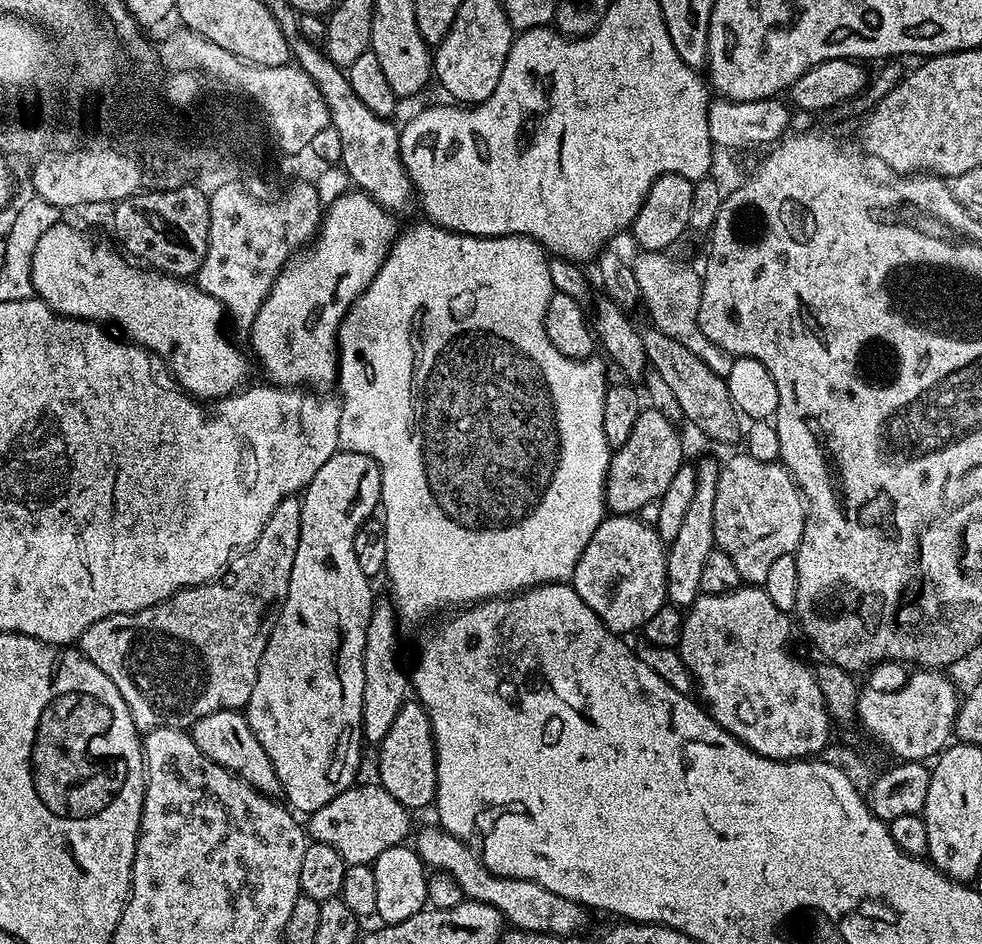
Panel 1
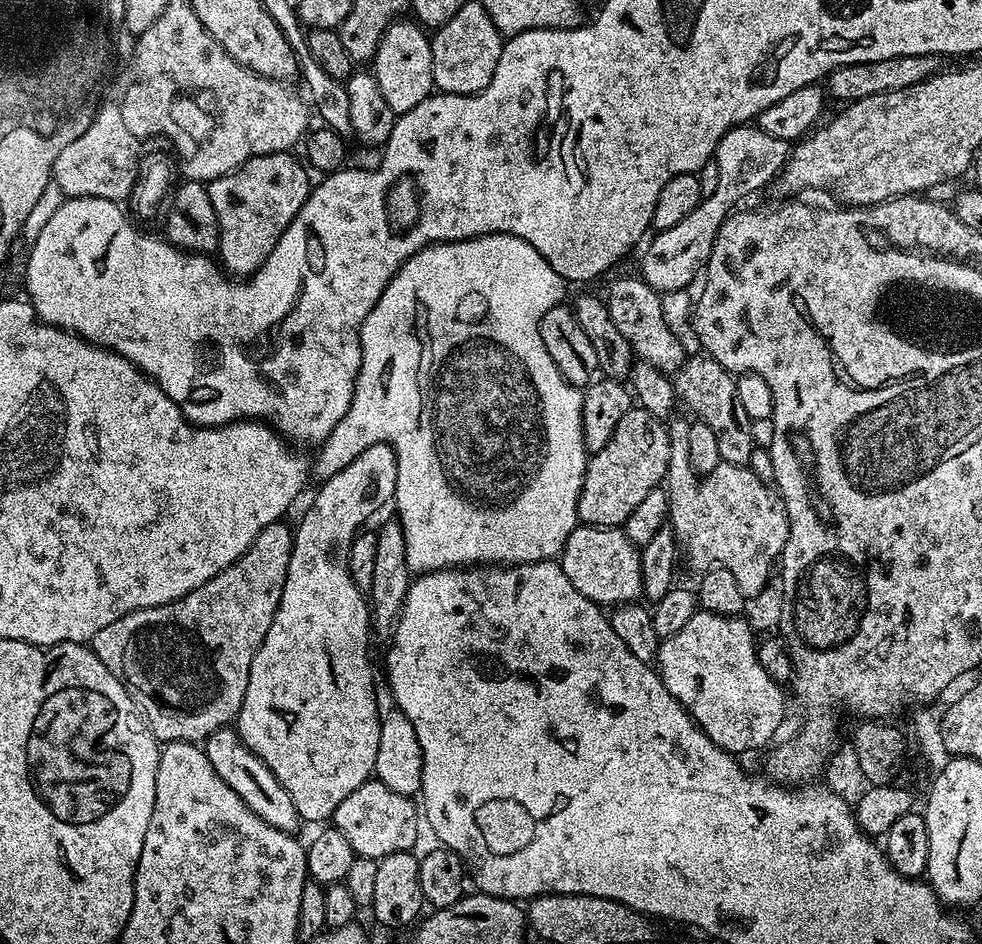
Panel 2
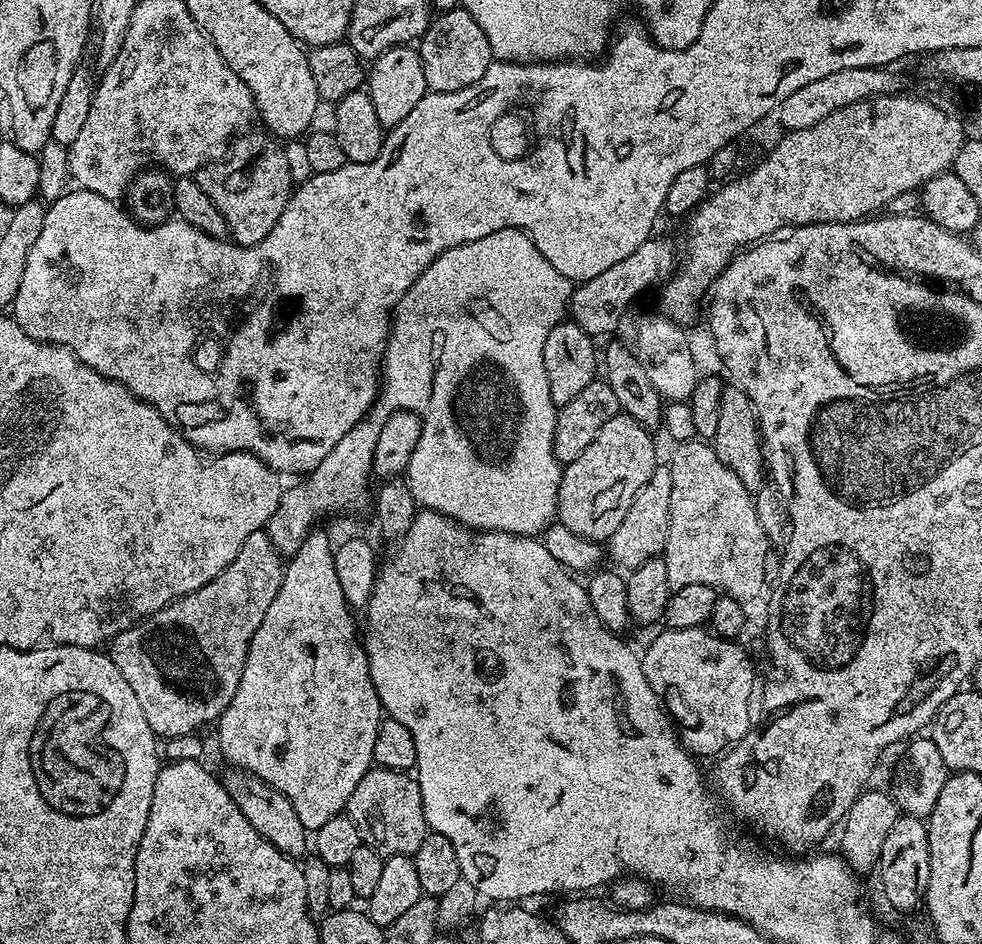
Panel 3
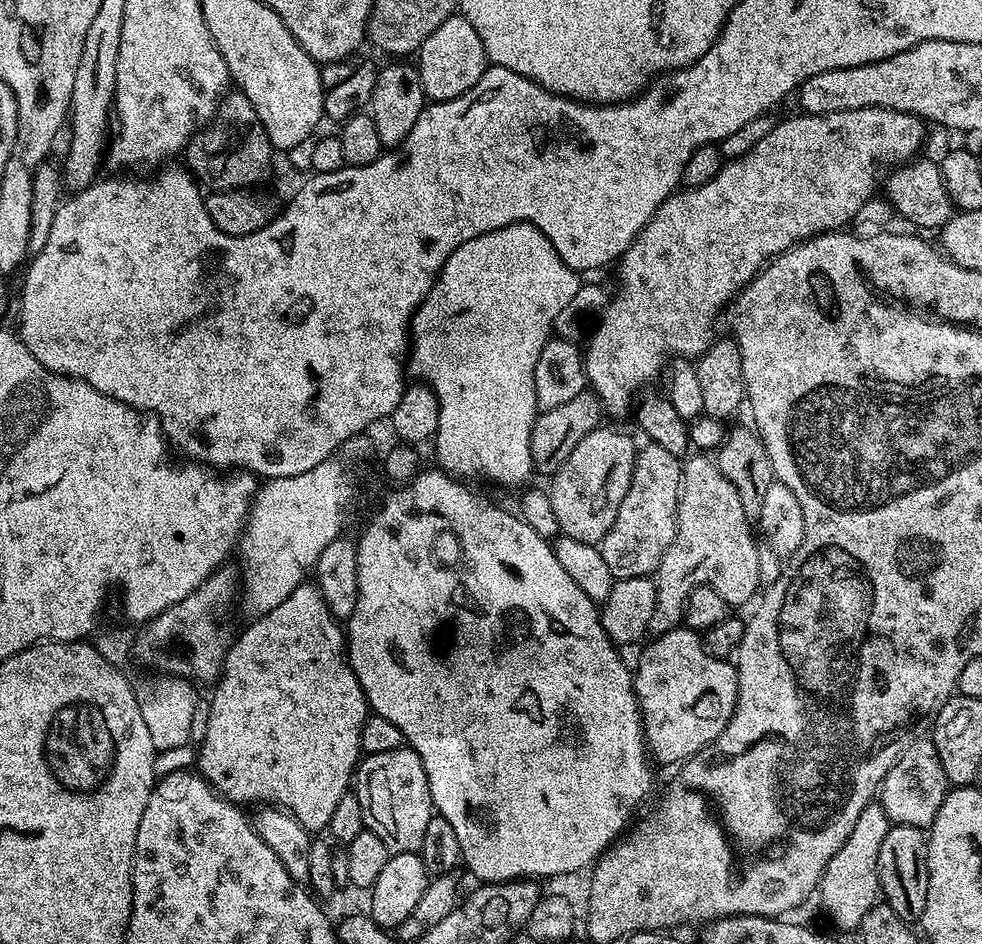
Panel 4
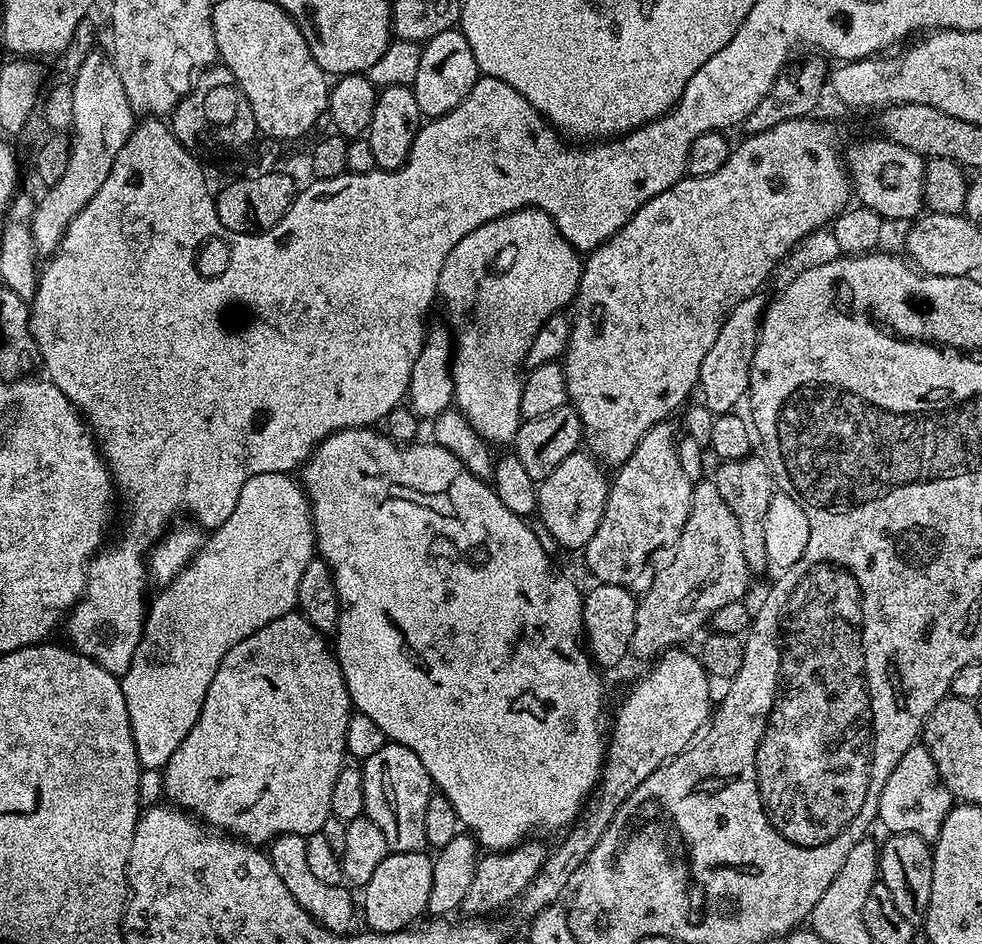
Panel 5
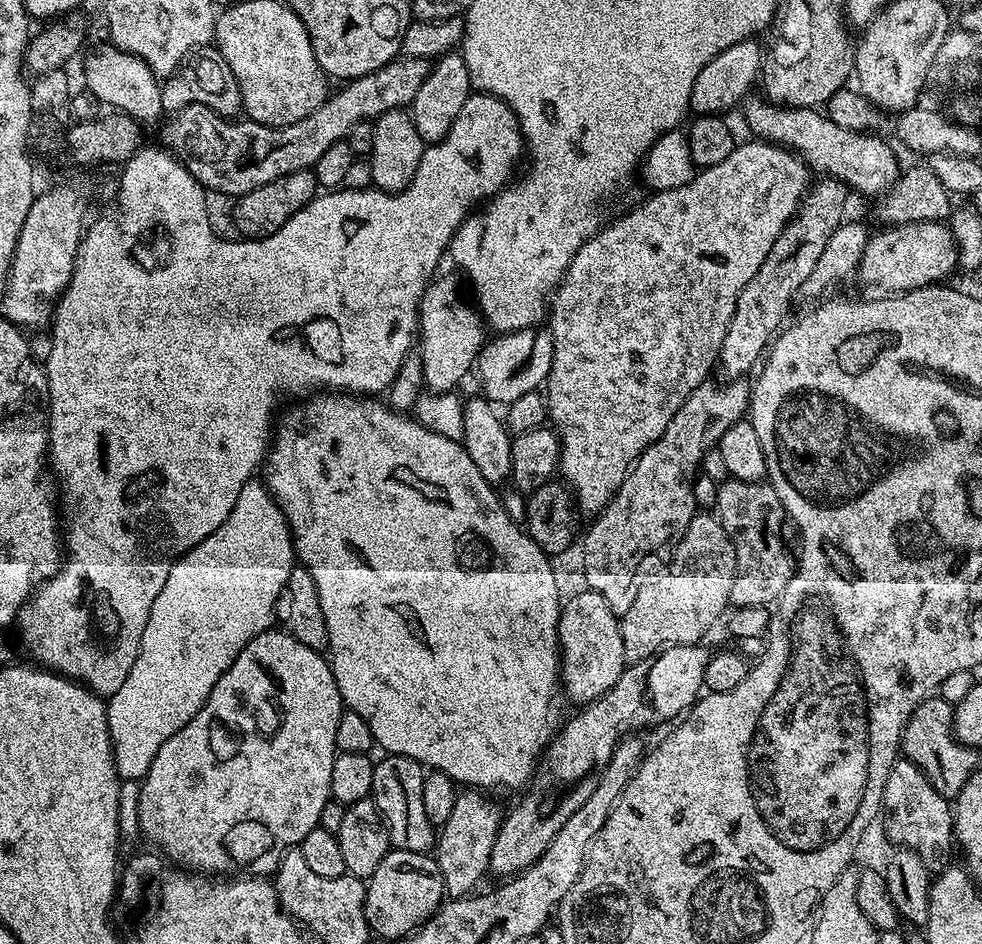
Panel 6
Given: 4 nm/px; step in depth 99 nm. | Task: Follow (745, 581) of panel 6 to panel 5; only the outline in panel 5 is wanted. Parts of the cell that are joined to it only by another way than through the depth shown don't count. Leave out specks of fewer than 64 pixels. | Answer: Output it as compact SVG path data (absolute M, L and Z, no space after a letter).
M749 454L741 460L725 460L719 465L714 483L718 494L730 506L730 510L738 518L740 537L742 538L742 558L746 558L749 569L753 573L769 567L766 554L766 541L763 534L763 518L766 517L767 507L770 506L774 493L772 473L768 471L768 461L760 454Z

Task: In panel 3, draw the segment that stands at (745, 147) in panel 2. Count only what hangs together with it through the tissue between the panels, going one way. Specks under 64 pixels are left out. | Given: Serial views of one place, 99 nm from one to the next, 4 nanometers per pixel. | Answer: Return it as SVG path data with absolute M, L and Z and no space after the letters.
M650 238L630 258L622 258L610 270L602 270L602 274L594 274L594 278L581 280L573 287L570 301L570 318L582 331L593 338L604 336L612 332L620 324L628 303L635 296L643 294L647 288L652 288L656 283L667 281L674 271L672 264L672 248L664 240Z

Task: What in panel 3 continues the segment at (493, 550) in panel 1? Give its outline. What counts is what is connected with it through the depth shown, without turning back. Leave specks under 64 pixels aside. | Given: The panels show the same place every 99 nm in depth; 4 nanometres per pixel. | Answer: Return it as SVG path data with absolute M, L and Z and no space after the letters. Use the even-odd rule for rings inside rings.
M503 228L486 238L466 242L446 250L418 277L412 289L400 299L394 313L394 335L389 339L382 365L382 391L374 412L383 418L393 412L407 410L419 414L424 429L418 438L418 446L406 469L406 479L413 497L425 509L441 512L469 528L493 532L513 532L519 536L539 537L553 523L556 516L556 499L560 485L561 461L552 453L552 431L556 428L557 405L548 397L548 379L542 362L542 350L546 346L546 334L565 319L566 309L572 299L573 281L567 280L546 258L527 232L519 228ZM365 418L360 421L360 423L354 426L354 430L350 430L347 434L338 441L338 446L334 446L334 450L330 450L330 454L326 454L326 458L322 458L322 462L318 462L318 466L315 468L314 471L307 473L303 478L297 479L295 481L296 484L293 488L285 487L280 494L280 505L274 510L274 514L269 518L266 531L268 533L268 537L270 538L270 542L274 547L276 547L277 552L280 553L281 557L284 558L292 558L296 556L299 552L301 546L303 545L304 540L308 537L308 533L313 531L317 527L316 520L320 520L323 518L327 512L348 512L351 510L352 507L355 506L356 503L360 500L360 492L364 492L368 488L368 476L371 477L373 475L372 470L372 455L374 454L374 450L376 449L376 439L380 436L380 424L374 422L371 424L371 419Z

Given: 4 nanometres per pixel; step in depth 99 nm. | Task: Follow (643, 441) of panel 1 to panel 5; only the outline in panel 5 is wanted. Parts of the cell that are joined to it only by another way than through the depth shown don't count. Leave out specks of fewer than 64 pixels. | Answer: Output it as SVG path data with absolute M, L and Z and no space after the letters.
M578 450L550 474L550 478L539 481L536 490L535 515L540 516L543 531L556 539L557 545L563 548L582 550L594 538L594 530L602 522L602 514L608 505L609 477L604 477L605 469L595 456L587 451Z

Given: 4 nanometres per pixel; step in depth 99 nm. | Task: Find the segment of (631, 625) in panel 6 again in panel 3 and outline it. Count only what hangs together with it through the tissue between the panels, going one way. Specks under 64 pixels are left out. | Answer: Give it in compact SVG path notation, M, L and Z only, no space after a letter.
M684 438L677 444L670 461L670 530L662 553L669 589L705 584L749 602L764 588L764 559L770 548L758 522L753 493L742 486L734 470L722 466L711 443Z

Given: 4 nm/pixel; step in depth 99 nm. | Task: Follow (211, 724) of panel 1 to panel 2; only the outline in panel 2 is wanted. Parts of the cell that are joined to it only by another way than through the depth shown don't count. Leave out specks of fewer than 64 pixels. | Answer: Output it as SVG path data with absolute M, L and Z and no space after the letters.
M225 726L210 733L202 747L206 758L210 758L210 766L218 770L218 778L222 778L222 782L226 782L226 786L230 786L230 790L234 790L234 794L238 794L238 798L242 798L242 802L246 802L246 806L250 806L250 810L262 818L262 822L290 833L295 833L296 827L301 827L302 821L294 802L290 802L290 794L286 794L278 778L270 774L266 762L262 762L258 754L245 746L235 727Z

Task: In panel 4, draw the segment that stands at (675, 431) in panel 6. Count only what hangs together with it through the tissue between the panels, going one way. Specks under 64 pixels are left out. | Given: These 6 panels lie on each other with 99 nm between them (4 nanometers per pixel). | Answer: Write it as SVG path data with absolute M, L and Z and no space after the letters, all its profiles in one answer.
M651 442L645 445L636 453L626 498L622 498L622 506L618 506L618 518L614 518L614 526L610 526L598 545L602 562L610 568L613 581L651 577L659 568L670 542L674 542L682 464L670 450L662 450L662 446Z

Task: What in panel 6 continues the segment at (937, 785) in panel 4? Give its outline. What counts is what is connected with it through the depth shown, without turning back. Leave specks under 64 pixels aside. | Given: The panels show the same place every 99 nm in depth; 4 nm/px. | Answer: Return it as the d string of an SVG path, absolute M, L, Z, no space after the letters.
M900 758L890 770L884 787L882 819L892 845L918 854L929 873L939 874L949 867L952 848L954 852L954 808L945 796L934 790L914 762Z

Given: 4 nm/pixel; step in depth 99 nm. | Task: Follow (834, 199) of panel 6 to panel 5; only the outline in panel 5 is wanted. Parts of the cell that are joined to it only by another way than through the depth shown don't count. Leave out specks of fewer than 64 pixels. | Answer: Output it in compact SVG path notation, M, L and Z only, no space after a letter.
M763 295L748 296L722 322L722 330L718 338L714 338L714 346L706 353L706 359L702 362L700 382L698 385L702 403L713 414L723 414L733 411L740 399L749 395L750 370L754 362L754 350L758 346L760 337L760 322L764 318L766 300Z

